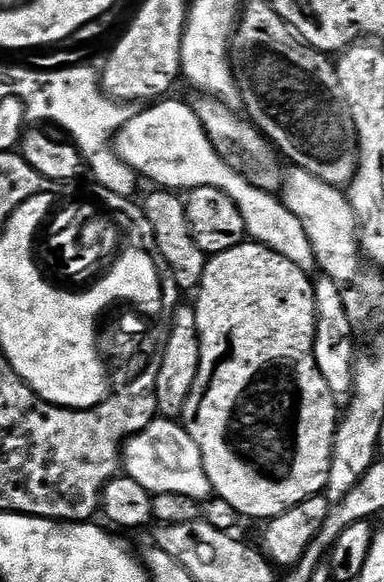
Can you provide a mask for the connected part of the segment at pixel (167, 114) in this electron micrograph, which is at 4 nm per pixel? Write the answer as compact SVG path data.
M154 101L130 117L129 123L118 131L111 143L117 155L142 179L150 178L154 187L170 192L188 192L195 188L219 188L219 192L227 192L227 196L235 200L235 208L239 208L239 216L243 216L246 235L252 241L287 256L291 264L299 264L299 268L307 272L316 271L317 258L311 240L307 240L307 232L303 232L303 224L299 224L299 216L288 210L276 193L252 186L215 152L188 101L169 101Z

